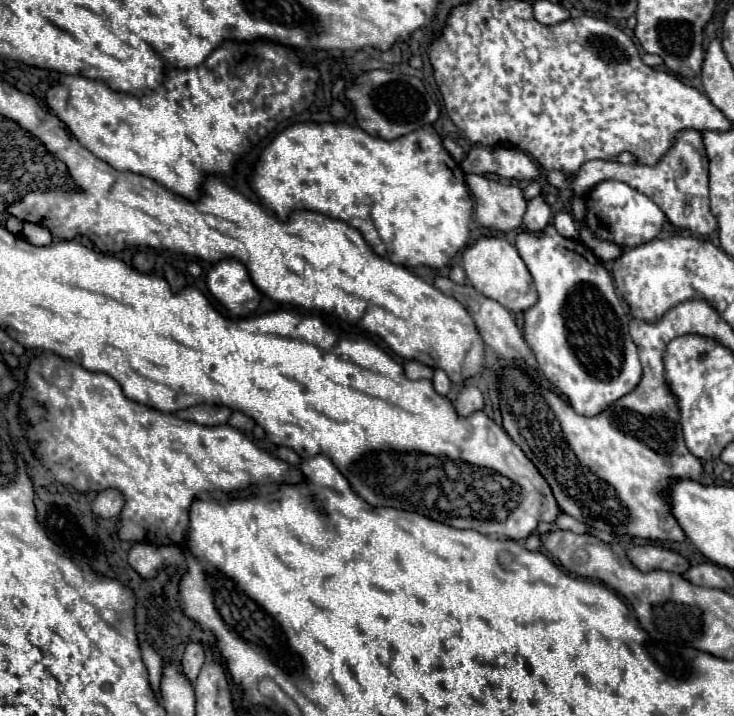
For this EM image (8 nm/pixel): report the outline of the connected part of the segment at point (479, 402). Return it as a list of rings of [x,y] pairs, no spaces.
[[[464,385],[456,397],[456,411],[460,415],[470,415],[474,411],[480,411],[484,405],[484,399],[482,399],[482,393],[478,387],[474,385]]]

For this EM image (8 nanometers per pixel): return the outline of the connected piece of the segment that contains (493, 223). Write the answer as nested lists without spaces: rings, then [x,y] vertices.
[[[466,173],[466,185],[476,199],[476,223],[480,227],[506,233],[522,225],[526,199],[516,185],[502,185],[476,173]]]

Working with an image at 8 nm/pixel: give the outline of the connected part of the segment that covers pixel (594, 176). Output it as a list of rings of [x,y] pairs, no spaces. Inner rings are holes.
[[[694,129],[680,131],[674,137],[672,147],[664,153],[664,157],[656,165],[640,165],[640,163],[624,165],[620,161],[596,159],[596,161],[584,163],[574,181],[566,181],[566,177],[558,171],[546,173],[546,181],[550,185],[554,185],[558,189],[568,187],[580,197],[586,195],[596,183],[600,183],[604,179],[622,181],[622,183],[630,185],[632,189],[644,193],[646,197],[650,197],[664,211],[668,221],[676,227],[690,229],[698,235],[708,235],[716,229],[716,219],[714,219],[714,215],[710,211],[710,205],[708,205],[708,159],[706,159],[706,153],[704,153],[702,137]]]

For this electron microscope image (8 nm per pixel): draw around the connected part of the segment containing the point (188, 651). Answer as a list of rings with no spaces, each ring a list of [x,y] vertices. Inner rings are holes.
[[[188,643],[186,649],[184,649],[180,665],[182,665],[182,675],[190,683],[194,683],[198,673],[200,673],[200,669],[202,669],[202,665],[204,665],[204,651],[202,651],[202,647],[198,643]]]

